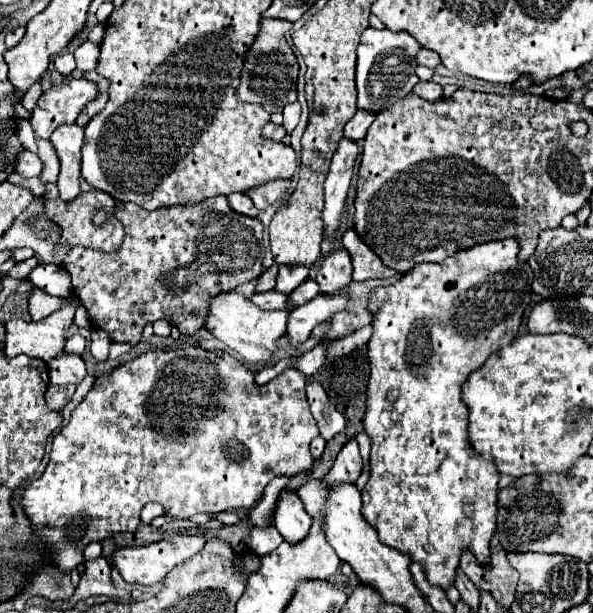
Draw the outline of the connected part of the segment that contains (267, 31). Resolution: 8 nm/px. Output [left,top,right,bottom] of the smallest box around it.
[236,19,298,109]

